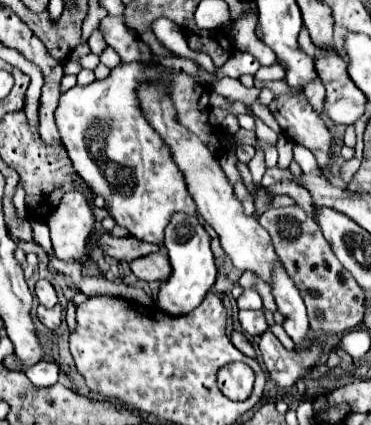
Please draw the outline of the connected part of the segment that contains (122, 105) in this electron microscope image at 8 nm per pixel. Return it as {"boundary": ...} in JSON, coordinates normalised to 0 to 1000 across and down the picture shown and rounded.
{"boundary":[[[377,146],[323,151],[313,165],[296,169],[286,188],[259,188],[237,202],[205,198],[183,216],[167,216],[162,249],[151,254],[151,296],[162,306],[167,339],[178,344],[183,367],[199,386],[199,400],[221,414],[221,424],[259,461],[275,461],[286,471],[286,494],[318,532],[340,536],[361,560],[410,574],[442,569],[442,536],[469,499],[491,494],[507,504],[528,504],[523,471],[501,447],[501,428],[485,400],[464,381],[458,348],[410,306],[410,296],[399,296],[367,231],[367,202],[426,179],[431,160],[420,155],[383,155]]]}

